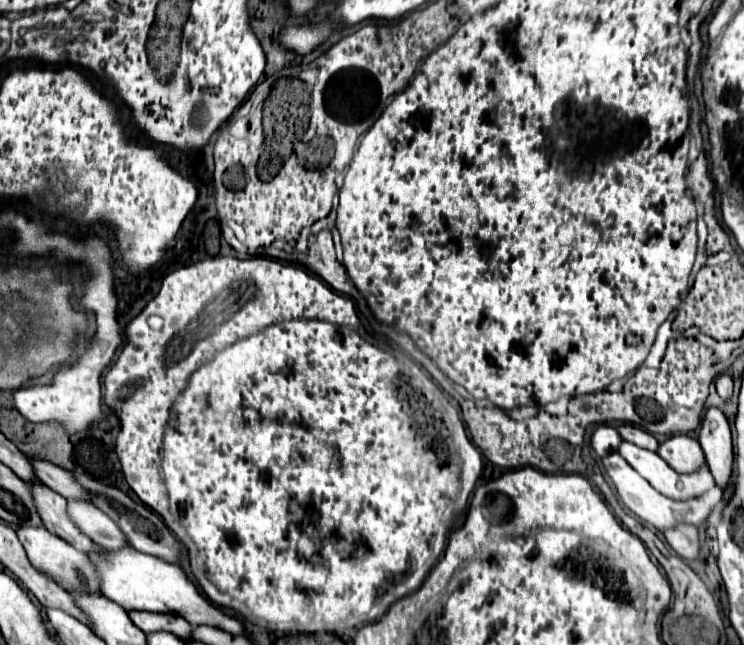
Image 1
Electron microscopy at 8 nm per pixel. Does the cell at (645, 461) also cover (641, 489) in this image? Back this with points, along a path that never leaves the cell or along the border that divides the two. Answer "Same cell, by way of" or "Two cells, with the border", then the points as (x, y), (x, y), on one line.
Two cells, with the border (618, 452), (656, 491), (670, 499), (681, 501), (700, 498), (700, 495), (711, 490), (714, 485)

